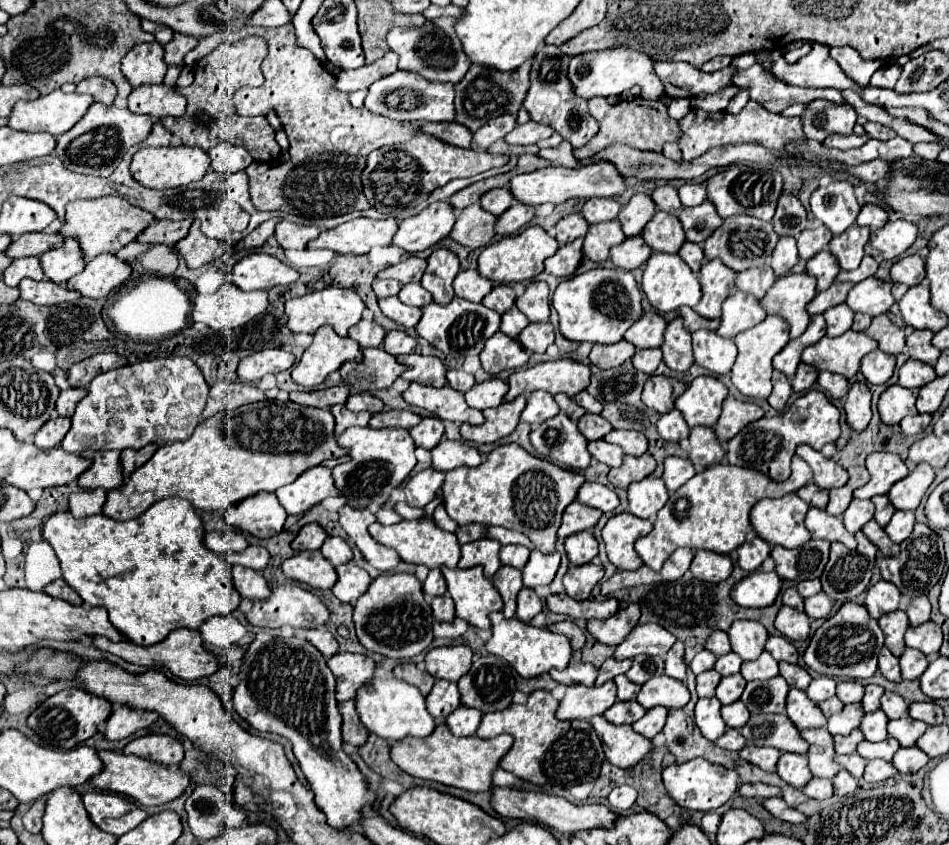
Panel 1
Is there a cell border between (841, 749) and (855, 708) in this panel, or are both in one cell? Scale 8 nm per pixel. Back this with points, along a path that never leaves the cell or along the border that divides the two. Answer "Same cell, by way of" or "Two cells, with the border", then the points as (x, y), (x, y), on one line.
Two cells, with the border (833, 736), (846, 736), (849, 735), (854, 729), (859, 728)

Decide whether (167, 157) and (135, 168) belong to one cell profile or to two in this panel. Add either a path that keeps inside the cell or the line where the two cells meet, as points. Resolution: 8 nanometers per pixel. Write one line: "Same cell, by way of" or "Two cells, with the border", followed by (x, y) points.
Same cell, by way of (141, 164)

